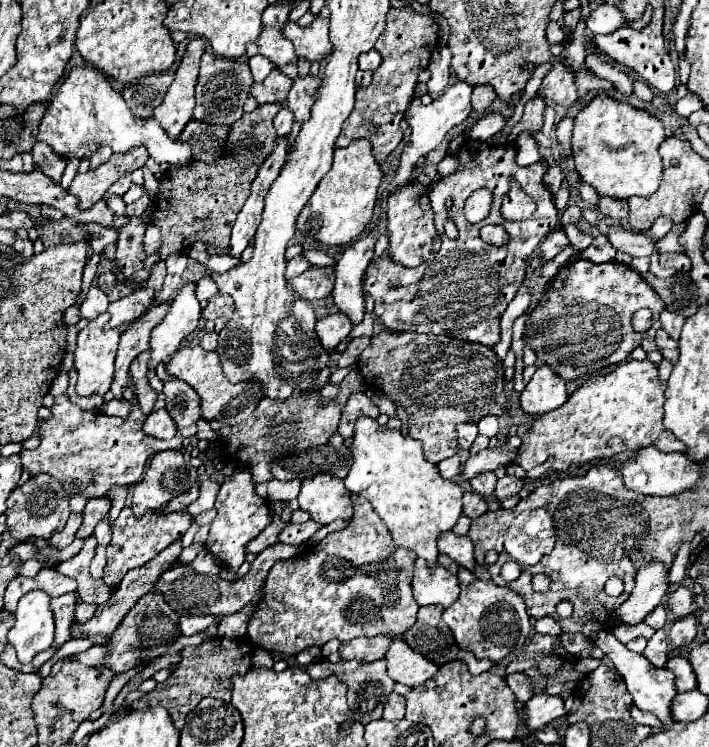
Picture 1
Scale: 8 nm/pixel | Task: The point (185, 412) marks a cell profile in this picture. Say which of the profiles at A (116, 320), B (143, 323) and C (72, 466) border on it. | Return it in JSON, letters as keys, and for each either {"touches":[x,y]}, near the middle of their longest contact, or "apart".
{"A":"apart","B":"apart","C":{"touches":[182,436]}}

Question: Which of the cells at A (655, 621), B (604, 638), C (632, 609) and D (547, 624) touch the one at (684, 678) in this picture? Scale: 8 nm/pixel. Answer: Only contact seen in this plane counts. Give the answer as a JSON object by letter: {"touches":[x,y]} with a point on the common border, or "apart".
{"A":"apart","B":{"touches":[673,678]},"C":"apart","D":"apart"}

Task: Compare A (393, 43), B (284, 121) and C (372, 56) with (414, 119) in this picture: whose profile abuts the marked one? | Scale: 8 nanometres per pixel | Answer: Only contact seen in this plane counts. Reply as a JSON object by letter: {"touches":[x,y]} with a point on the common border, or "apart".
{"A":{"touches":[407,107]},"B":"apart","C":"apart"}

